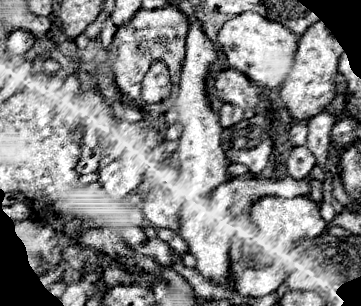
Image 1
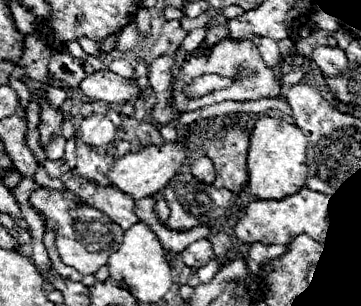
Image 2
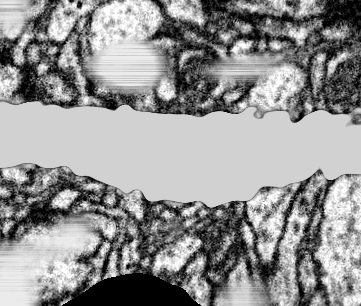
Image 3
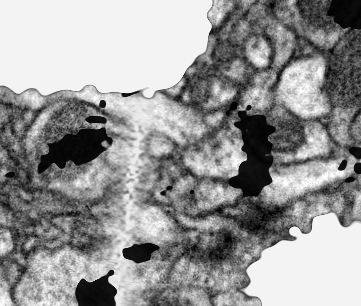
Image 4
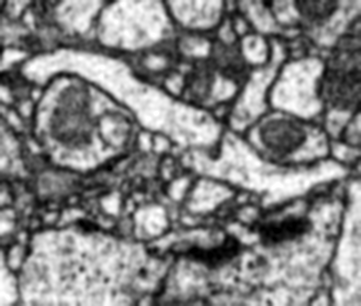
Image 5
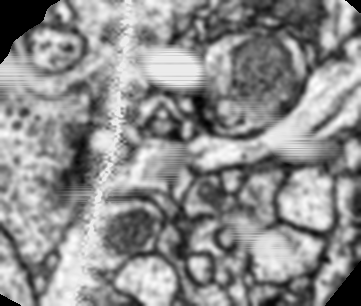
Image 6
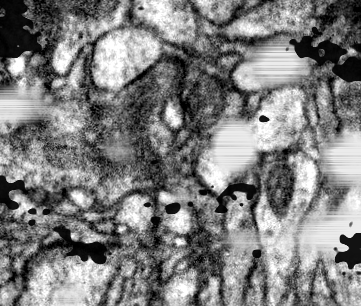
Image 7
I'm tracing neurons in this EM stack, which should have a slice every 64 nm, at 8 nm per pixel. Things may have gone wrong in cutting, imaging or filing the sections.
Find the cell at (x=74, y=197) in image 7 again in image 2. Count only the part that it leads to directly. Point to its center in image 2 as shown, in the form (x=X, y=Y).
(x=197, y=35)

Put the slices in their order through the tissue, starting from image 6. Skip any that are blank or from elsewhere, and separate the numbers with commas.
6, 4, 5, 1, 2, 3, 7

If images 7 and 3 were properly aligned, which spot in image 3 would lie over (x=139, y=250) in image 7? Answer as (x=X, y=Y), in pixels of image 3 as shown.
(x=127, y=222)

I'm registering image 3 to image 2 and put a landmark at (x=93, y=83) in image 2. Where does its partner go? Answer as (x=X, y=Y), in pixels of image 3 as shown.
(x=137, y=219)

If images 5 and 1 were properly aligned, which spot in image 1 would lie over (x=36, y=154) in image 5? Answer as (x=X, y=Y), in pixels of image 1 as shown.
(x=96, y=37)

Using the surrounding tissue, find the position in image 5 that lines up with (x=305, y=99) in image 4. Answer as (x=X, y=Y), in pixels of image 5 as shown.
(x=304, y=98)

